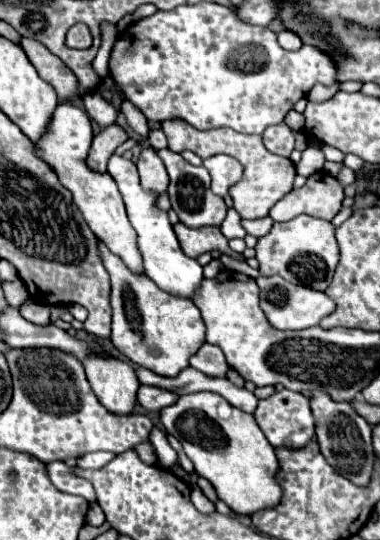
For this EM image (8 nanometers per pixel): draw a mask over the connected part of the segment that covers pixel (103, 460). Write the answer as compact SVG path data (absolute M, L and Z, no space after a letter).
M96 451L96 453L90 453L90 455L84 455L78 459L78 467L82 469L98 469L98 467L104 467L114 455L106 453L106 451Z

